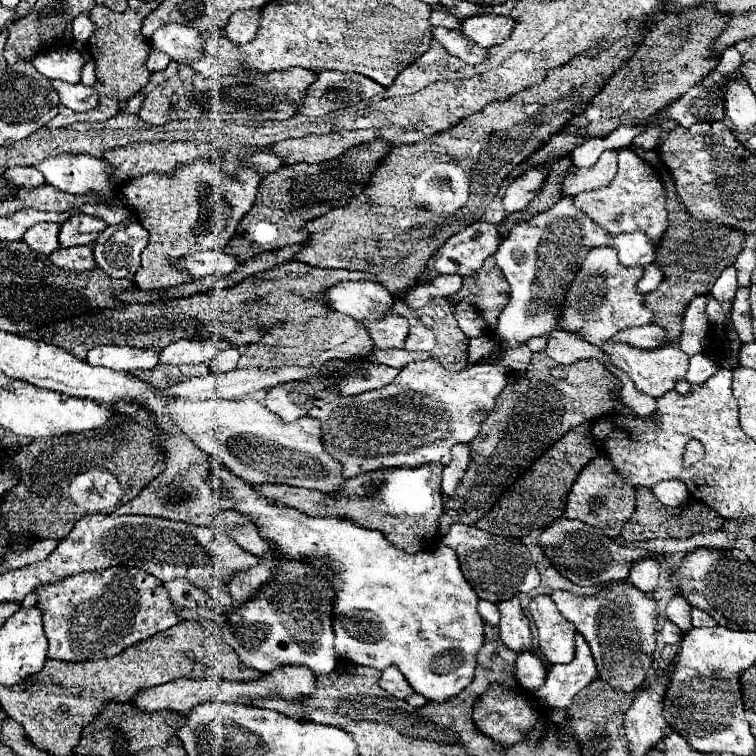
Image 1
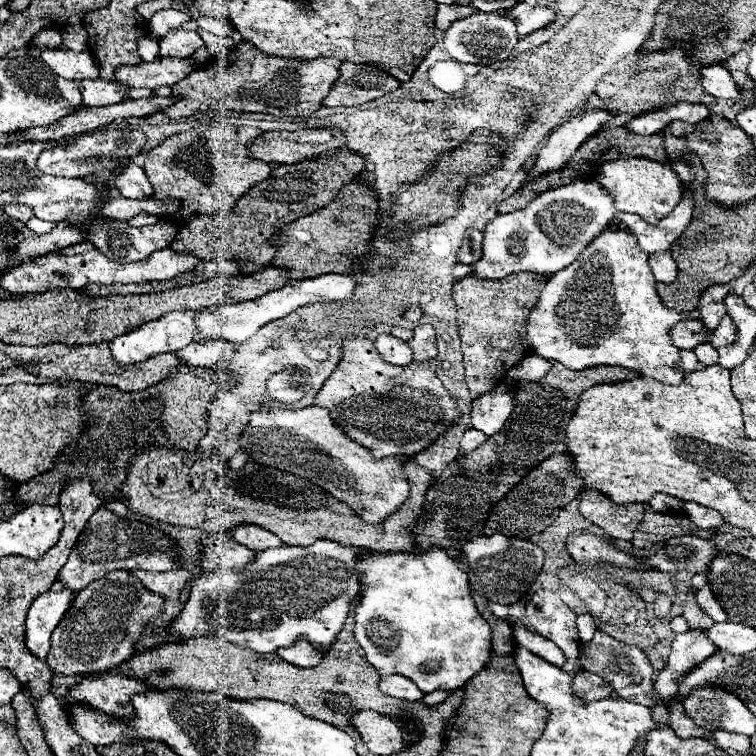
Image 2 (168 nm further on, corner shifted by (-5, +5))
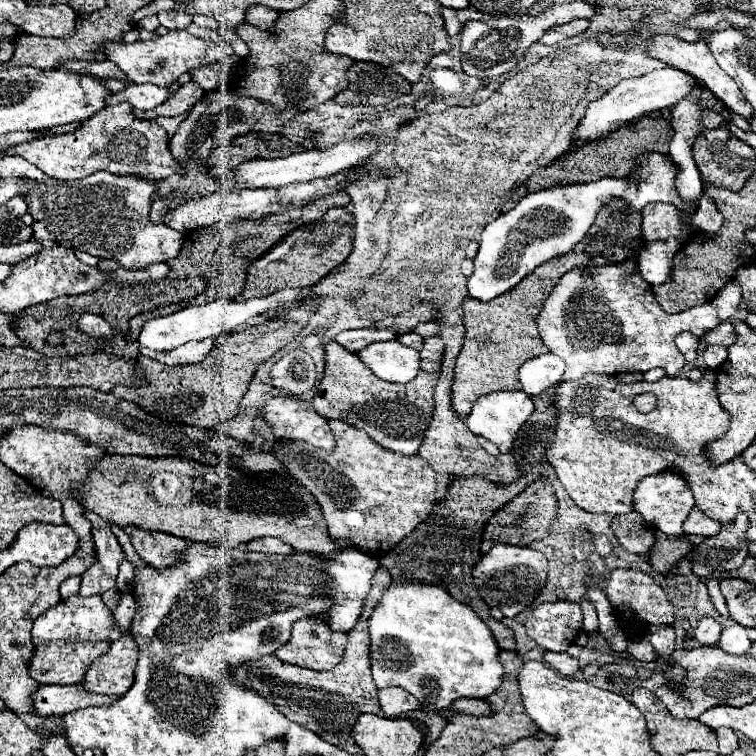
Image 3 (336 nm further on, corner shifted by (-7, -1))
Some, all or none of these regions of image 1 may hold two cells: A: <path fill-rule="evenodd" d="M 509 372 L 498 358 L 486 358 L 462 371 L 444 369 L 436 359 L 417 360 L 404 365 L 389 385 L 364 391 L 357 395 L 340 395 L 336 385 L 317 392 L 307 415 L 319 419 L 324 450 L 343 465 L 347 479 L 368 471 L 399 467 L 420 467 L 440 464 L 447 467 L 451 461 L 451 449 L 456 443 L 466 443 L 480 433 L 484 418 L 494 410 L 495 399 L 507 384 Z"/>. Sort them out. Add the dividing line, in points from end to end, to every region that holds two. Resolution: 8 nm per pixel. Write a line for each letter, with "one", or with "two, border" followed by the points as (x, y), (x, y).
A: one

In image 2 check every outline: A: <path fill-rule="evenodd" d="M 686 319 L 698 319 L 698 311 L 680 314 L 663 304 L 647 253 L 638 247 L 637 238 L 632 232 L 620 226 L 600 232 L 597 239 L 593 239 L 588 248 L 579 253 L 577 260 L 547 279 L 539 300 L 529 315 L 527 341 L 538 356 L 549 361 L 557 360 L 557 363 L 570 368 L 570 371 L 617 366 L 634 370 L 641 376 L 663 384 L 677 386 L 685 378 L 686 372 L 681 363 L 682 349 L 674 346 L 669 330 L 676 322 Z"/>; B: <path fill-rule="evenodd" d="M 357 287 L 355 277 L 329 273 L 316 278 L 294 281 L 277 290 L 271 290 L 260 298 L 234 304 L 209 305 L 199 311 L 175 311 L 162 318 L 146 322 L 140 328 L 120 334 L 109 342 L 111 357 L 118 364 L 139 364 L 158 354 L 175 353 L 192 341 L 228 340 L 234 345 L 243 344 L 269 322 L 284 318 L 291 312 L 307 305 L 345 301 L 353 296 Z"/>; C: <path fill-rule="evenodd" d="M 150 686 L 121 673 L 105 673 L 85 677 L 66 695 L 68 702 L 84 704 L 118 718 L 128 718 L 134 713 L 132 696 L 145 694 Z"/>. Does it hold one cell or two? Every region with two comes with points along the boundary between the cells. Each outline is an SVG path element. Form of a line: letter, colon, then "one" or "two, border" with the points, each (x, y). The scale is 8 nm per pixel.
A: one
B: two, border (197, 312), (193, 316), (195, 327), (193, 340)
C: one

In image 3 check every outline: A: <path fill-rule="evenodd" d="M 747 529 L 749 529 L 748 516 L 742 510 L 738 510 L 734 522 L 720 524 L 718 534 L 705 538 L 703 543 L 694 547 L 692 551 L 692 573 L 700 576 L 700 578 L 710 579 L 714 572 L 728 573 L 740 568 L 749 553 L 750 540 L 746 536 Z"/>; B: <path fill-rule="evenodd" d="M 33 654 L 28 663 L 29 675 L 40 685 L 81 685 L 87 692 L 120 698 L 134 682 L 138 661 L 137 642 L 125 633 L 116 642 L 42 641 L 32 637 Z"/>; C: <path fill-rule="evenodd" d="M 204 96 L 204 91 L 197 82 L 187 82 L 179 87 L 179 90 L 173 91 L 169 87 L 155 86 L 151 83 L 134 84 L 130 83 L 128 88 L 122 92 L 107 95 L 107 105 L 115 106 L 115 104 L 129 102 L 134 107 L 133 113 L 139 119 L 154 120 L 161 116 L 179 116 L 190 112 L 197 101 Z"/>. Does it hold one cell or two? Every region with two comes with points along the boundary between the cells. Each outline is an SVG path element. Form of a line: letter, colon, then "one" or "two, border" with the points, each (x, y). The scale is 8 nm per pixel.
A: one
B: two, border (110, 643), (104, 652), (86, 668), (80, 682), (81, 684)
C: two, border (173, 91), (168, 98), (152, 109), (146, 111), (134, 109)

